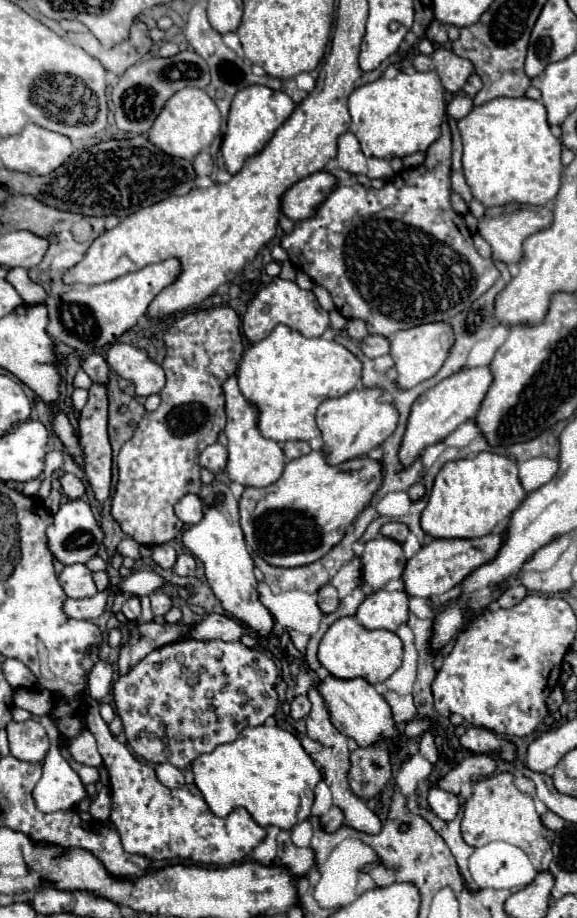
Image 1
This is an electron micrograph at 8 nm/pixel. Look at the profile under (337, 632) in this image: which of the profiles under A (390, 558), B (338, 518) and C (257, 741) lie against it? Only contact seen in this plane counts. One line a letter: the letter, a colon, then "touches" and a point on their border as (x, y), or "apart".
A: apart
B: apart
C: apart

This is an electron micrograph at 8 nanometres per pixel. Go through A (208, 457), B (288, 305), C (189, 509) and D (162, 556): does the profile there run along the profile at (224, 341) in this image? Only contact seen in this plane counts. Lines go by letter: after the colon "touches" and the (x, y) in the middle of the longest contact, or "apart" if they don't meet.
A: touches (202, 450)
B: touches (241, 330)
C: touches (175, 504)
D: touches (162, 543)

